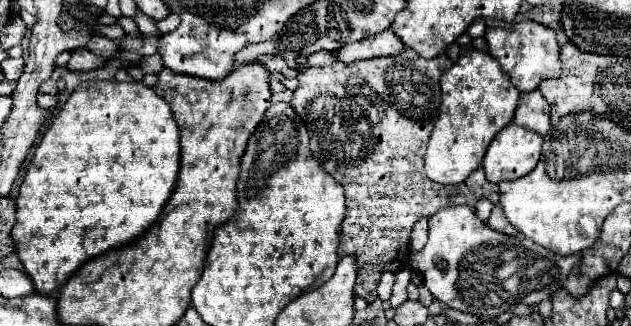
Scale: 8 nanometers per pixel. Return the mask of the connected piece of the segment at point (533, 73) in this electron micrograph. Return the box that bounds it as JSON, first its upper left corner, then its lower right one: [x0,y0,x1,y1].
[486,21,562,93]

